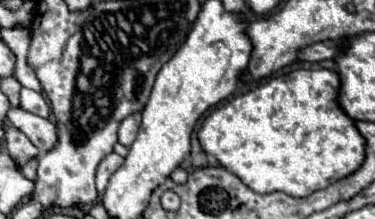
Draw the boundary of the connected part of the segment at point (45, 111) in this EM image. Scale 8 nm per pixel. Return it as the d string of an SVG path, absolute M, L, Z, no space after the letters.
M25 87L21 89L21 93L25 93L25 111L31 111L31 113L45 117L45 119L51 115L51 109L49 109L49 105L41 93L25 89Z

